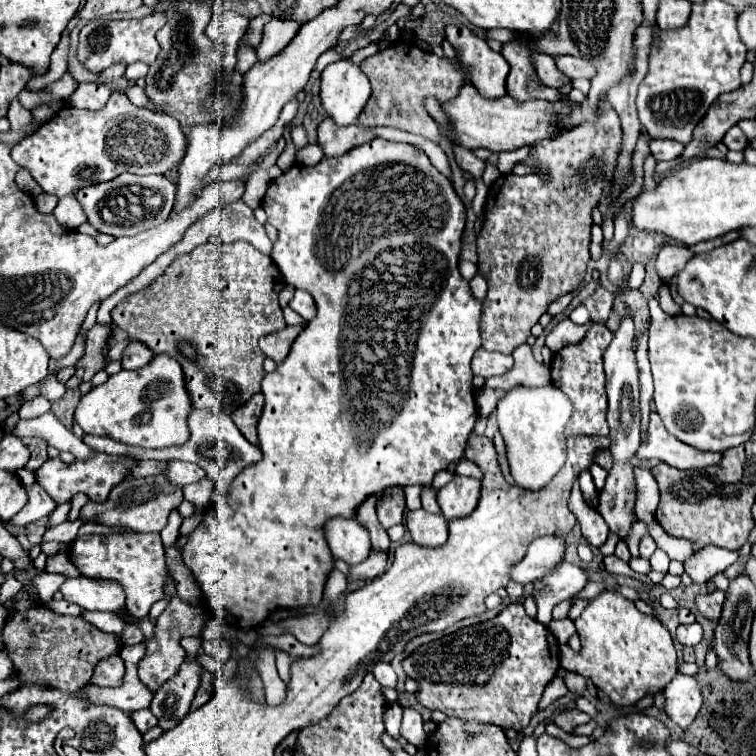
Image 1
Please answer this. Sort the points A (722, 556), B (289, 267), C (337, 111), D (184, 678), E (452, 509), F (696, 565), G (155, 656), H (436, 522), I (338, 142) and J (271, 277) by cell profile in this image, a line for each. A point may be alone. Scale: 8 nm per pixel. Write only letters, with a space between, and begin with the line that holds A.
A F
B
C
D
E
G
H
I
J

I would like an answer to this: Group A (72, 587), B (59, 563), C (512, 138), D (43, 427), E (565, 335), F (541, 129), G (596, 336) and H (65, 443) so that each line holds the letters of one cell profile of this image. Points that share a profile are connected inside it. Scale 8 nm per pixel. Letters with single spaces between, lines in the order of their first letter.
A
B
C F
D H
E
G

